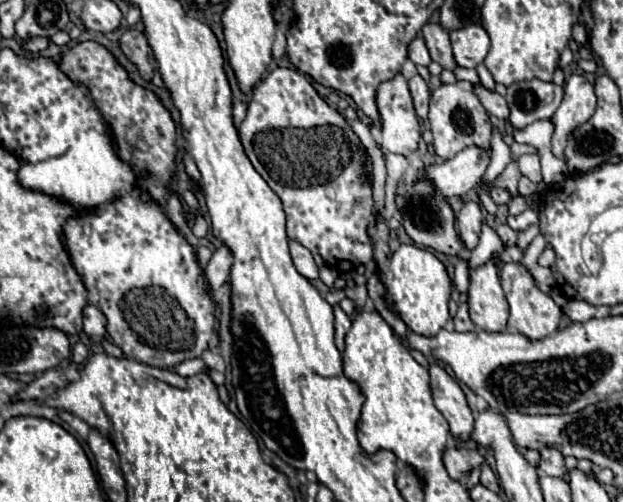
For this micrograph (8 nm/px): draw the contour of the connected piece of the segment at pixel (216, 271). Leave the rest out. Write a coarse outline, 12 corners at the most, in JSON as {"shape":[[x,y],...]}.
{"shape":[[225,246],[205,268],[209,292],[227,282],[233,254]]}

